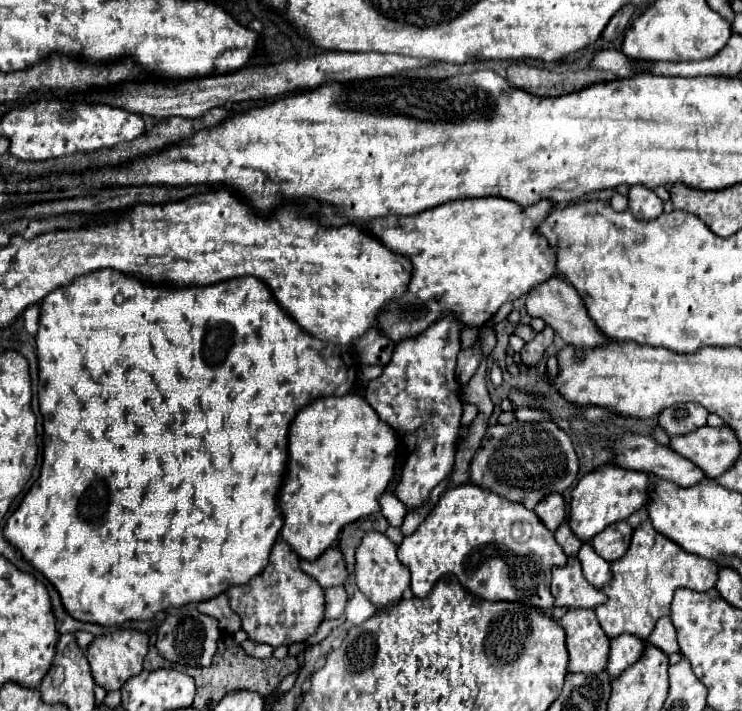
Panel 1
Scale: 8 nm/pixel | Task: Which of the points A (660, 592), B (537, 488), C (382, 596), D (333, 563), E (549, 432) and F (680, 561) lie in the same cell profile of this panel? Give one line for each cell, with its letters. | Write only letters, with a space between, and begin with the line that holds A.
A F
B E
C
D

